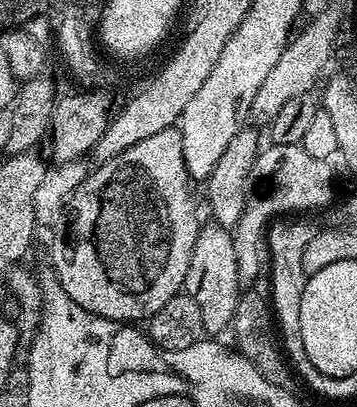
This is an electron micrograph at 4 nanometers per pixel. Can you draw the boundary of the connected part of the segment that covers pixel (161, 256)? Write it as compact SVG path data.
M171 128L164 132L156 132L156 136L148 136L148 140L140 140L140 144L132 144L120 156L112 156L112 160L98 162L95 170L91 169L85 180L76 188L76 192L68 203L68 221L65 223L66 231L58 234L50 242L50 262L52 273L58 277L58 283L76 305L84 308L95 318L107 318L113 322L124 322L127 324L138 324L138 321L149 320L172 296L176 296L186 285L186 273L188 272L188 260L192 254L192 244L196 242L196 236L200 229L200 221L194 215L194 198L190 195L192 179L186 172L184 164L184 148L182 147L181 129Z

